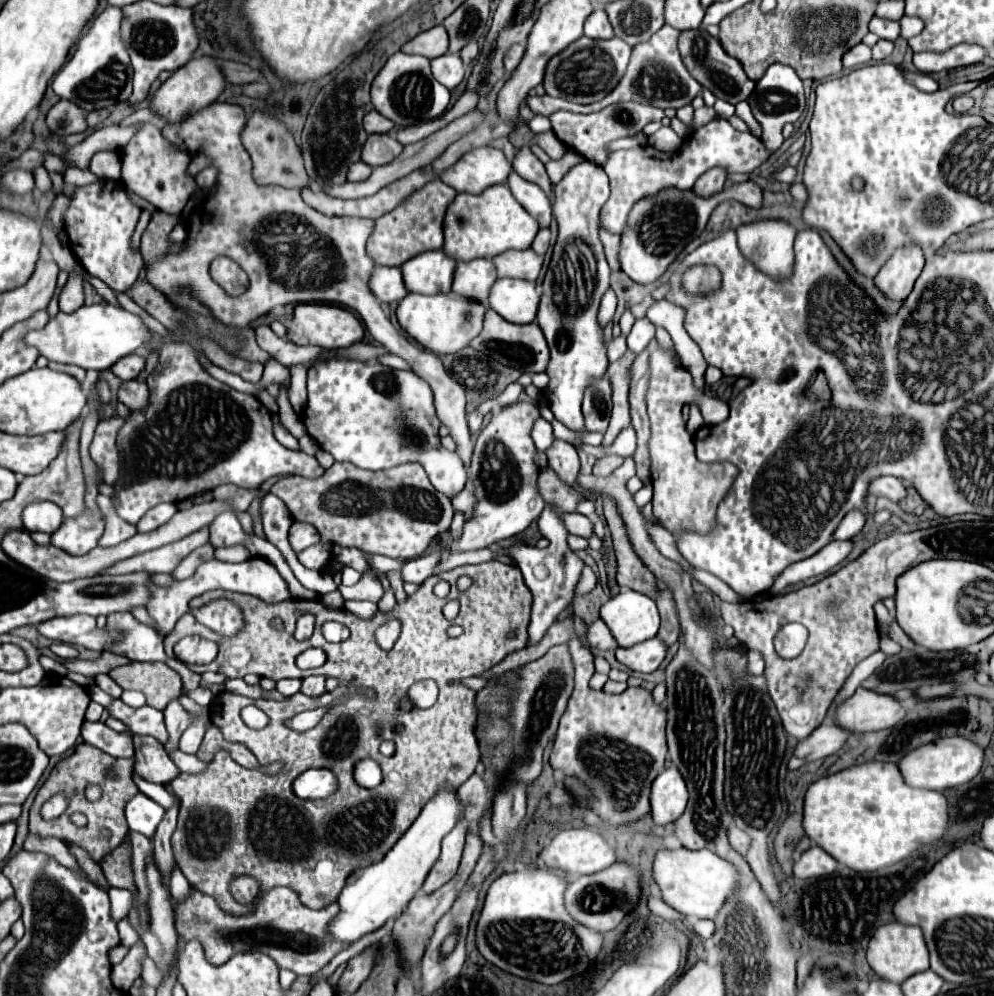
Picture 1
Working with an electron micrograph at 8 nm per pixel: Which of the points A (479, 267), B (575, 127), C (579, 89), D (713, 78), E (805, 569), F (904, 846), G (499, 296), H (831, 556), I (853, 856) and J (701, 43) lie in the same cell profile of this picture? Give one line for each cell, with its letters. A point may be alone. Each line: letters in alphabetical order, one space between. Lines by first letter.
A
B
C
D J
E H
F I
G

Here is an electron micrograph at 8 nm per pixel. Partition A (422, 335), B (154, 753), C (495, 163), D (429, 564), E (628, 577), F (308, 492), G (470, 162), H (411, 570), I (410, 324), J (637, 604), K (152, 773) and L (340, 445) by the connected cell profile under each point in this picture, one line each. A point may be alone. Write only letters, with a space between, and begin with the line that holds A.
A I
B K
C G
D H
E
F
J
L

